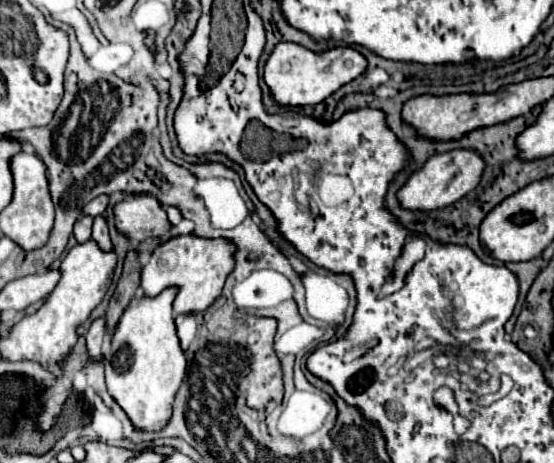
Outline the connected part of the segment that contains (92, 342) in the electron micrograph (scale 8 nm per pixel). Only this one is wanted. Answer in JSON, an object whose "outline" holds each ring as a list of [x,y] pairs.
{"outline":[[[98,318],[91,323],[85,334],[85,340],[89,356],[92,358],[101,355],[106,357],[112,344],[112,332],[107,329],[104,318]]]}

